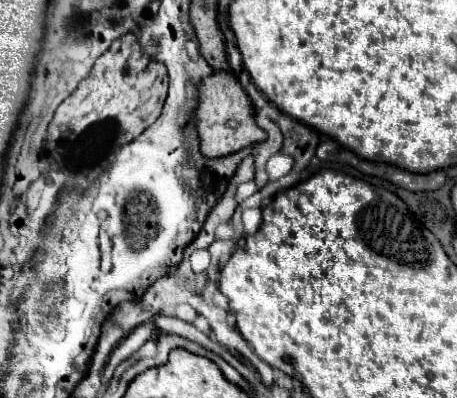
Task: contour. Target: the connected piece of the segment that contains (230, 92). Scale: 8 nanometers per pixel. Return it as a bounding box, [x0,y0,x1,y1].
[198,71,266,159]

